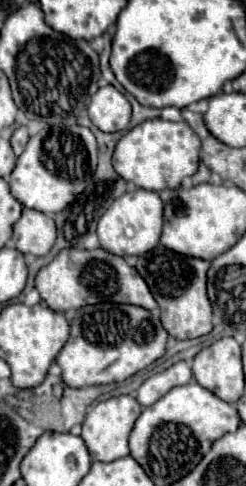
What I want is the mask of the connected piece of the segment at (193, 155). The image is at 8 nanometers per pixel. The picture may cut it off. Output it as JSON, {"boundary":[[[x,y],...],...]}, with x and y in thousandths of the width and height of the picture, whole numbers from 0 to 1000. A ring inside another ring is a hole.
{"boundary":[[[659,243],[593,247],[504,276],[463,309],[463,350],[512,370],[585,391],[650,395],[732,383],[740,366],[805,350],[813,284],[756,251],[683,251]]]}

